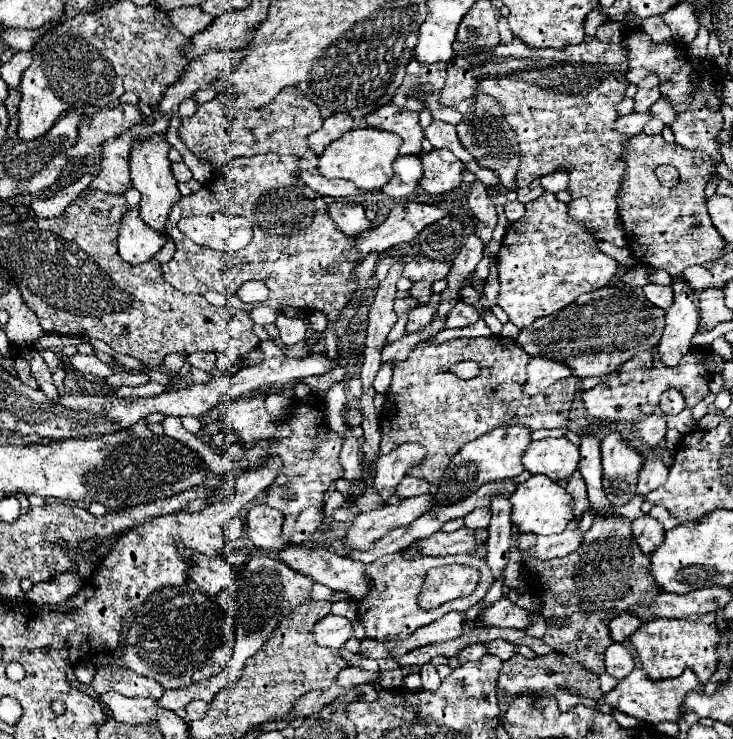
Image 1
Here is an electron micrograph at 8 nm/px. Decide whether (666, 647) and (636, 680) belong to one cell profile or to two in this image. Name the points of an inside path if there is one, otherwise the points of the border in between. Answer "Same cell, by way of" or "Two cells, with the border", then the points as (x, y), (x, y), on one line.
Two cells, with the border (639, 665), (644, 668), (648, 673), (648, 678), (651, 678), (653, 681), (677, 678), (686, 668), (691, 668), (704, 685)

